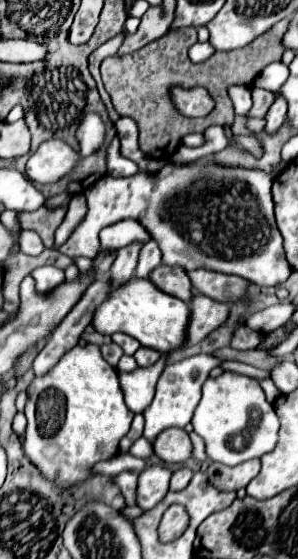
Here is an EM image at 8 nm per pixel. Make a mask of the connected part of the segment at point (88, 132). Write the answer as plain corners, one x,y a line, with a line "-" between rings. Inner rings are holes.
89,113
77,127
77,141
85,155
95,153
105,143
105,125
99,113

